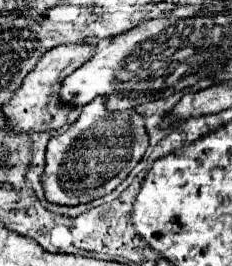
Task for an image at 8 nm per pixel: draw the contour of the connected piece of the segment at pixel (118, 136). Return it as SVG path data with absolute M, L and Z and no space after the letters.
M95 98L81 108L75 124L61 136L53 136L47 144L45 170L41 184L45 198L59 206L79 206L113 192L127 174L139 164L149 142L145 120L135 110L109 112L105 98Z

